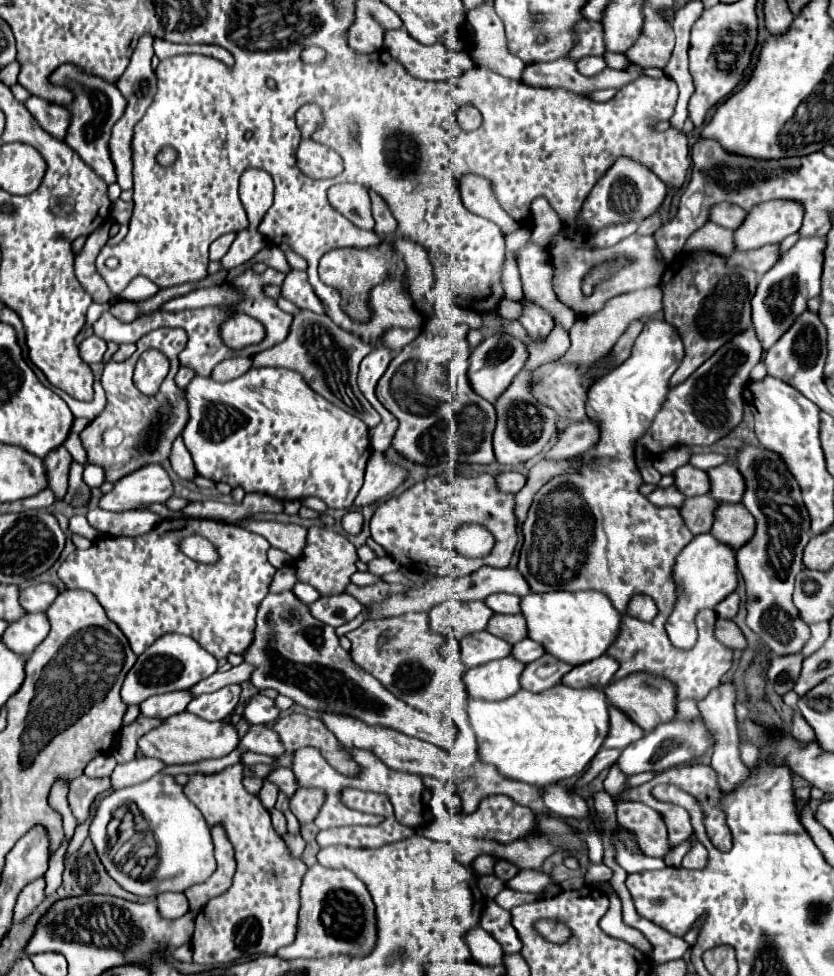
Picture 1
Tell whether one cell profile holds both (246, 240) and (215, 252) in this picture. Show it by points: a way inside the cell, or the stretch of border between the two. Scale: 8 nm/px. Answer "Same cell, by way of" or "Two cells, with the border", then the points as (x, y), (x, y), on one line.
Two cells, with the border (220, 261), (226, 255), (226, 252), (228, 252), (230, 246), (234, 243), (237, 233)

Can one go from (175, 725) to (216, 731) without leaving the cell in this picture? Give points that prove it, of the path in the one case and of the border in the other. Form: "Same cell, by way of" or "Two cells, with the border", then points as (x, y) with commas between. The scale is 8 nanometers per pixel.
Same cell, by way of (178, 724)

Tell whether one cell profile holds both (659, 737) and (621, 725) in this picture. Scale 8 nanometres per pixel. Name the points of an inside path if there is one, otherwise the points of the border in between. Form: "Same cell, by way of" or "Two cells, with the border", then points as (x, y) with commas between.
Two cells, with the border (621, 751), (624, 751), (630, 744), (637, 742), (638, 740), (640, 740), (640, 738), (643, 738), (645, 733)

